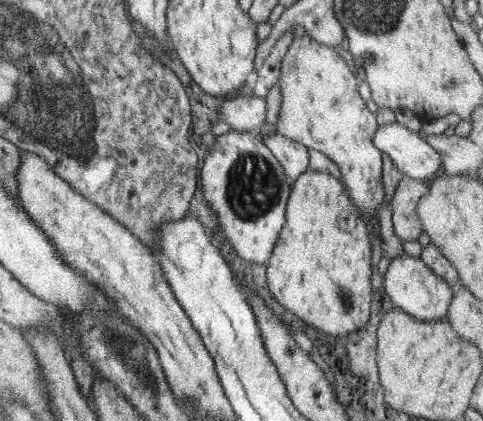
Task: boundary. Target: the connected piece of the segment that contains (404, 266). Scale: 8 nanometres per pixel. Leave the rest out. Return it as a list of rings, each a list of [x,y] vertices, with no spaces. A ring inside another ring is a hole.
[[[400,254],[392,258],[383,282],[393,308],[398,308],[422,321],[445,319],[453,302],[454,288],[419,258]]]

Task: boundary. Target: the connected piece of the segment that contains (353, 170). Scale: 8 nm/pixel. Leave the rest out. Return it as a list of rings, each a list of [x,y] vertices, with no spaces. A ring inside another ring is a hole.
[[[307,33],[295,35],[281,60],[277,83],[282,91],[282,103],[276,132],[333,160],[340,168],[350,200],[358,204],[373,225],[378,208],[385,202],[384,157],[373,143],[378,128],[376,116],[358,94],[358,80],[354,75],[335,47],[314,40]]]

